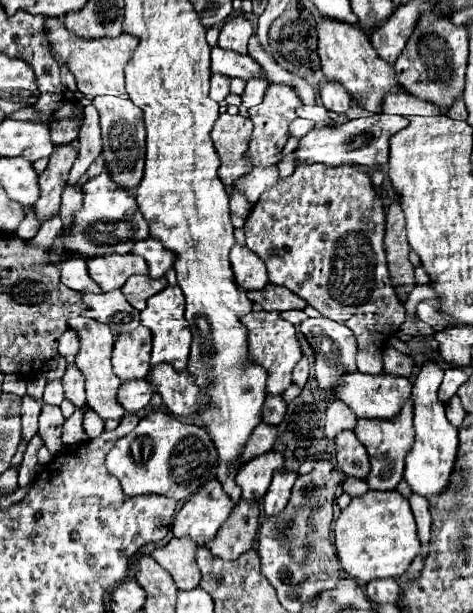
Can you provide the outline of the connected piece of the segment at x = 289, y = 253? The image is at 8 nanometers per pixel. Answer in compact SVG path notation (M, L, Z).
M306 164L306 166L298 166L292 176L288 176L284 180L278 180L276 186L266 190L260 196L260 200L254 204L250 216L246 218L246 224L244 224L246 246L262 258L262 262L268 268L268 280L272 284L280 284L280 286L290 288L300 298L304 298L312 308L316 308L322 316L326 316L326 318L330 318L330 320L334 320L338 324L346 324L354 332L356 342L358 342L358 362L356 364L358 364L358 372L364 372L364 374L384 374L384 364L382 364L384 348L386 348L388 340L406 322L406 310L400 304L400 300L396 298L394 288L390 288L390 274L388 274L388 268L386 268L386 254L384 254L384 218L386 218L384 216L384 206L382 206L380 198L374 192L374 186L370 182L370 176L368 176L366 168L358 168L356 164L342 164L338 168L326 168L326 164Z

